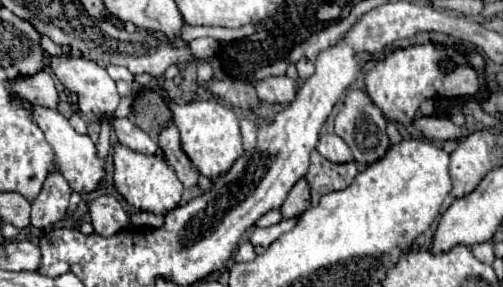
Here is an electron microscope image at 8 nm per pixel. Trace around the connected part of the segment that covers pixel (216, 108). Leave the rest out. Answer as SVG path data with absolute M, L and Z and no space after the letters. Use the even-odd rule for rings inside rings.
M163 89L161 95L172 111L175 126L181 132L183 152L187 152L187 156L199 168L199 172L207 178L225 174L235 164L235 160L243 154L239 118L233 112L233 108L223 106L215 100L193 100L189 104L179 106L170 99L165 89Z

